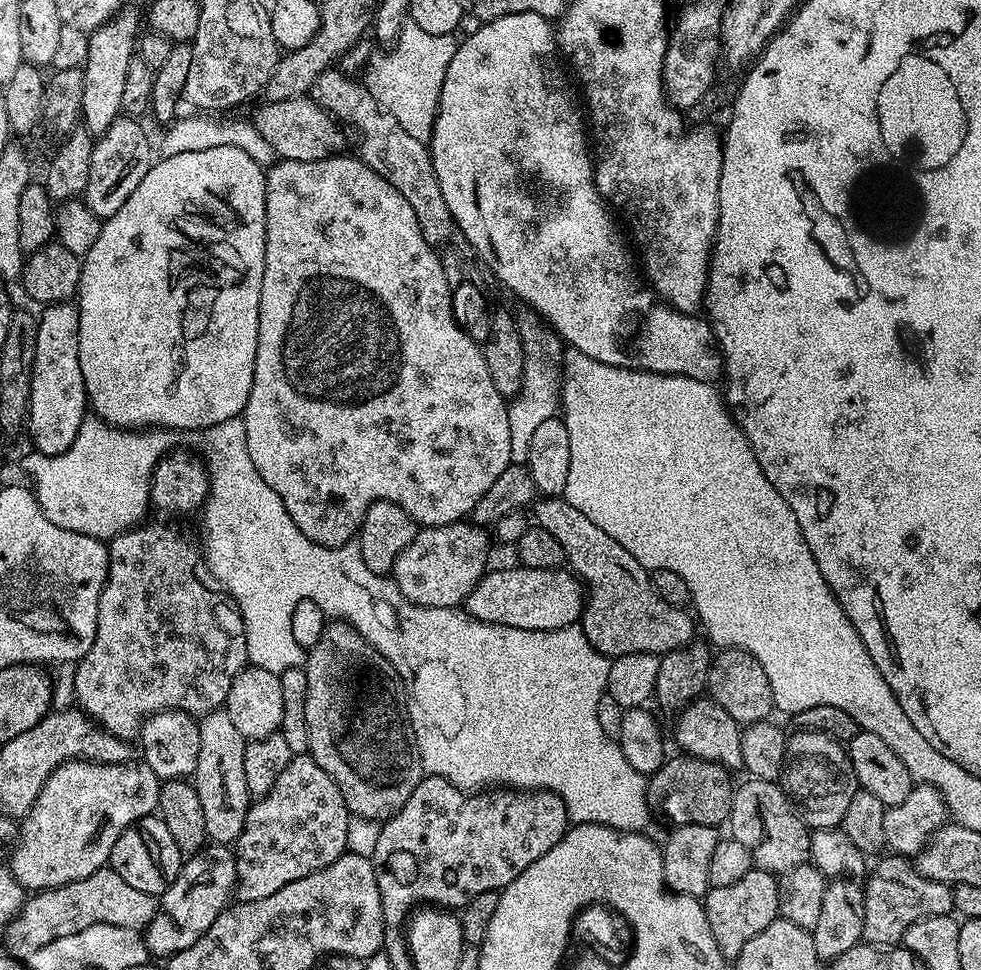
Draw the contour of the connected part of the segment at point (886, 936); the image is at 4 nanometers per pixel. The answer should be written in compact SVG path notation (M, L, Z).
M903 855L888 857L867 877L864 890L864 940L877 946L896 946L906 930L928 916L946 916L953 911L952 888L942 882L927 880Z

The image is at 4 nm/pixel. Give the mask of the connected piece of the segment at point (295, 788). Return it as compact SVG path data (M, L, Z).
M307 754L293 755L292 761L278 774L278 782L270 786L265 796L259 797L249 807L242 834L234 845L236 857L236 890L235 899L240 902L254 902L258 898L270 898L270 894L282 890L290 882L298 882L298 878L306 878L306 874L314 874L314 870L322 870L330 866L348 851L348 826L350 813L342 798L342 790Z

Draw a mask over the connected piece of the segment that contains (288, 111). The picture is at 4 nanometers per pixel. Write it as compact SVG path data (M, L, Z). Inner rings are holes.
M307 95L295 96L282 102L264 102L256 112L256 132L276 151L281 160L325 160L345 151L344 132L335 116L320 107ZM344 131L344 132L343 132Z

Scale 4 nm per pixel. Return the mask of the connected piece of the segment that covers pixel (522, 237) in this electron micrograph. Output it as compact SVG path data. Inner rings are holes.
M519 12L506 14L497 20L481 23L476 33L465 35L457 43L456 53L446 67L445 80L441 86L440 104L437 106L436 121L433 124L430 141L430 155L434 174L438 178L438 186L442 186L442 198L446 198L446 206L450 206L453 225L468 239L468 244L480 255L480 260L520 299L529 304L531 311L537 317L543 318L550 325L553 332L561 341L567 342L582 354L590 354L598 362L606 362L610 366L619 368L639 368L641 372L657 372L667 376L685 376L698 378L709 382L716 382L724 374L724 357L720 354L720 345L716 343L716 336L712 333L712 325L707 319L696 314L679 312L676 308L669 308L667 304L658 302L651 287L645 286L628 268L628 256L624 253L624 244L620 236L612 232L608 236L608 212L606 201L596 188L594 179L594 164L590 159L590 144L586 139L586 120L582 115L579 103L572 101L572 92L564 85L558 69L552 65L552 52L557 51L558 45L554 35L554 28L549 17L540 16L537 12ZM520 160L524 160L524 168L528 172L536 172L536 176L548 188L560 192L560 208L540 216L540 208L534 197L528 193L528 188L520 184ZM636 316L640 316L640 332L636 332Z

